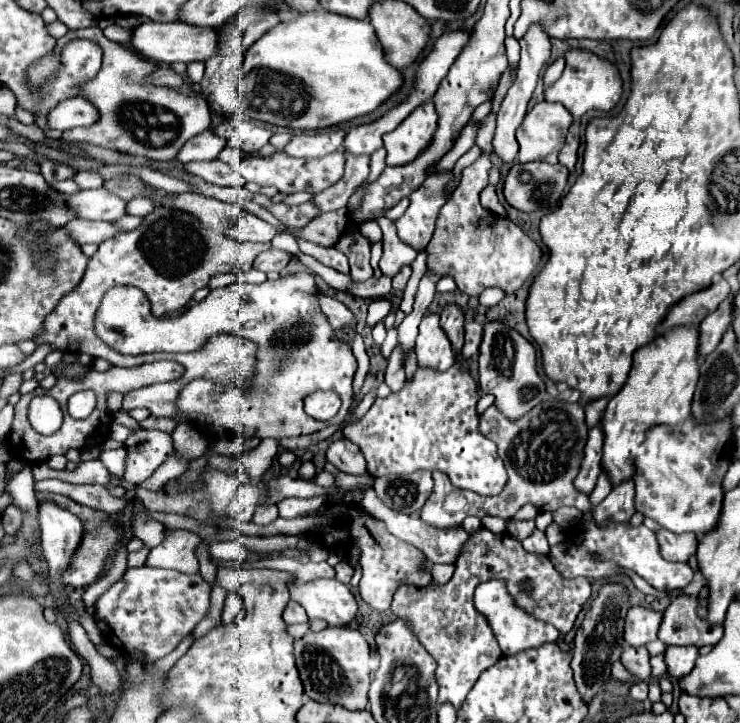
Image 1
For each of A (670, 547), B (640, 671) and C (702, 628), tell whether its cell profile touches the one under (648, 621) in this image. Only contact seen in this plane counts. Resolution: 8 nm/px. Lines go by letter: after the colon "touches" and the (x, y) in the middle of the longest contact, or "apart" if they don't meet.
A: apart
B: touches (634, 646)
C: touches (659, 626)

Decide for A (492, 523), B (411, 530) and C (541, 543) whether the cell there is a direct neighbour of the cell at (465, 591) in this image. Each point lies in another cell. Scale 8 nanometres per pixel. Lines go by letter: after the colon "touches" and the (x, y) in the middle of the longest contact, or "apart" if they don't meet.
A: touches (492, 531)
B: touches (461, 549)
C: touches (532, 551)

